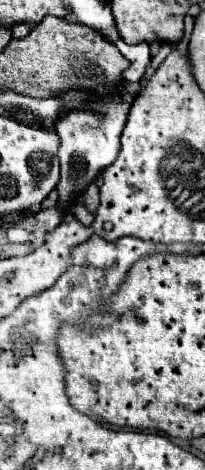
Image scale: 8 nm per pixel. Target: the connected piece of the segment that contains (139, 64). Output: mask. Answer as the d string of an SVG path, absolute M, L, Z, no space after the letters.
M111 28L105 36L109 38L109 42L117 44L119 52L129 60L129 68L123 72L123 82L125 82L125 84L135 84L135 82L139 82L139 80L143 78L143 74L145 74L145 68L147 68L149 62L151 62L149 44L135 44L135 46L125 44L123 38L121 38L121 34L117 32L117 28Z

